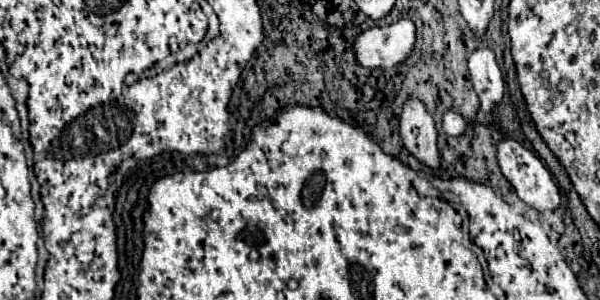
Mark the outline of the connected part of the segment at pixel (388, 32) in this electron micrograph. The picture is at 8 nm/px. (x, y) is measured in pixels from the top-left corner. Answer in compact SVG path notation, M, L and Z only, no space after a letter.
M400 18L390 26L374 26L354 38L358 64L366 68L392 68L402 62L416 40L414 22Z

